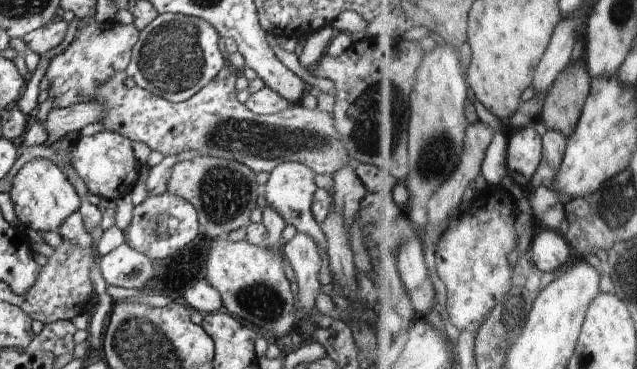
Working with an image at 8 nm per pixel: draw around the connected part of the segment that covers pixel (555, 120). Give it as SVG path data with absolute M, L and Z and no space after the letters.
M580 60L577 65L564 71L553 91L549 94L544 105L541 121L548 128L548 131L560 132L568 140L578 134L578 127L582 120L585 106L593 93L594 75L588 65L588 61Z

